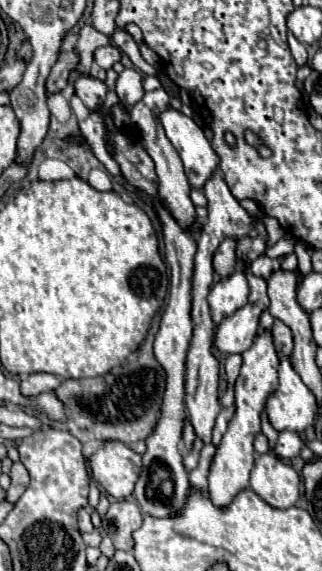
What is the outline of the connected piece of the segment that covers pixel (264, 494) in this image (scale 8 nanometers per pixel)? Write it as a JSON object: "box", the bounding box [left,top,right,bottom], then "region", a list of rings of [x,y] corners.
{"box":[250,453,300,509],"region":[[[274,453],[258,455],[250,473],[250,489],[276,509],[296,505],[300,497],[300,475]]]}

